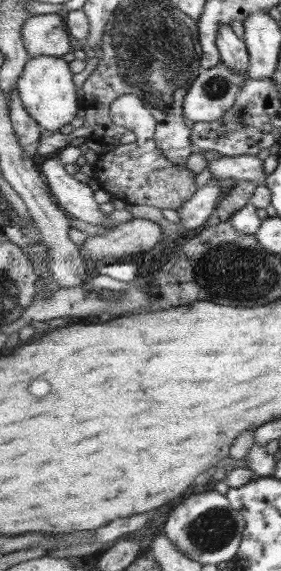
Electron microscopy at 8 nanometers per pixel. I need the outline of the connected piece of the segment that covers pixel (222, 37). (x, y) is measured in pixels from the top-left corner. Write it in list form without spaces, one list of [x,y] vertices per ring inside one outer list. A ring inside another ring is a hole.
[[[229,24],[219,25],[217,45],[221,51],[221,61],[233,72],[248,79],[250,52],[244,39],[238,38]]]

